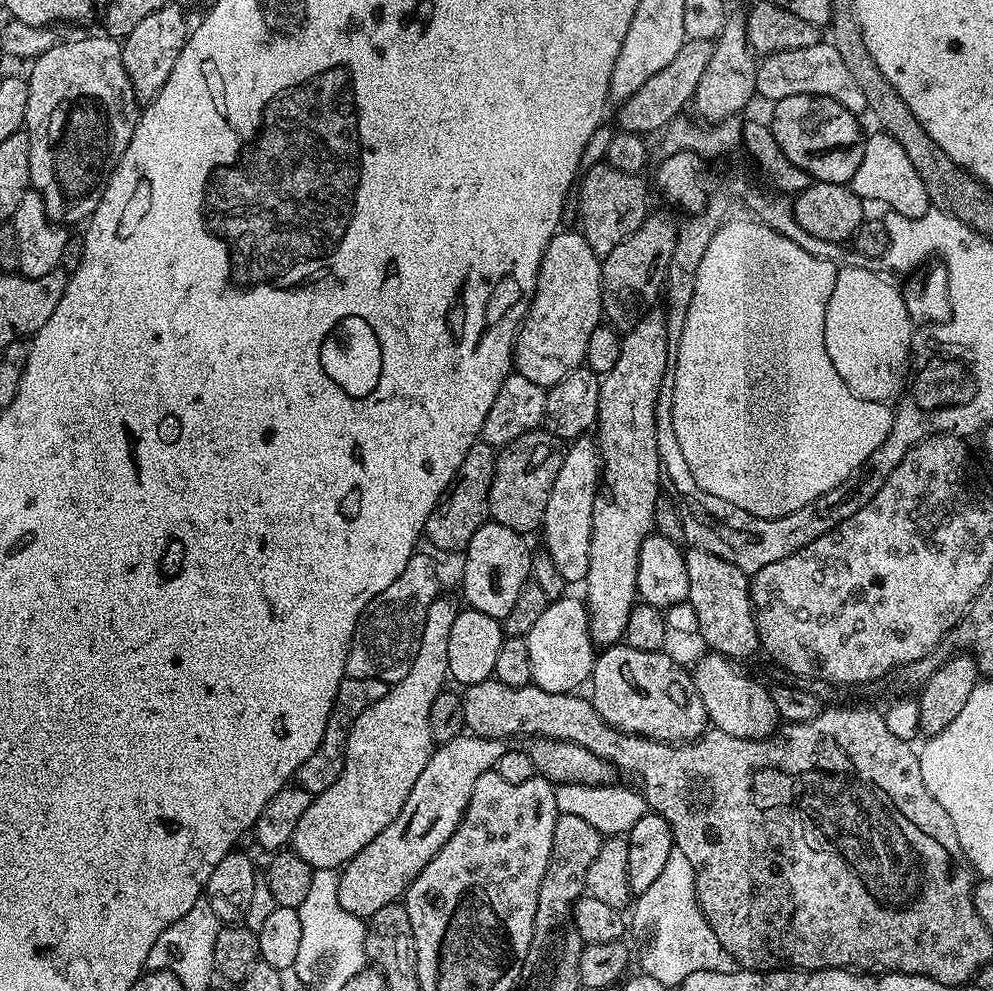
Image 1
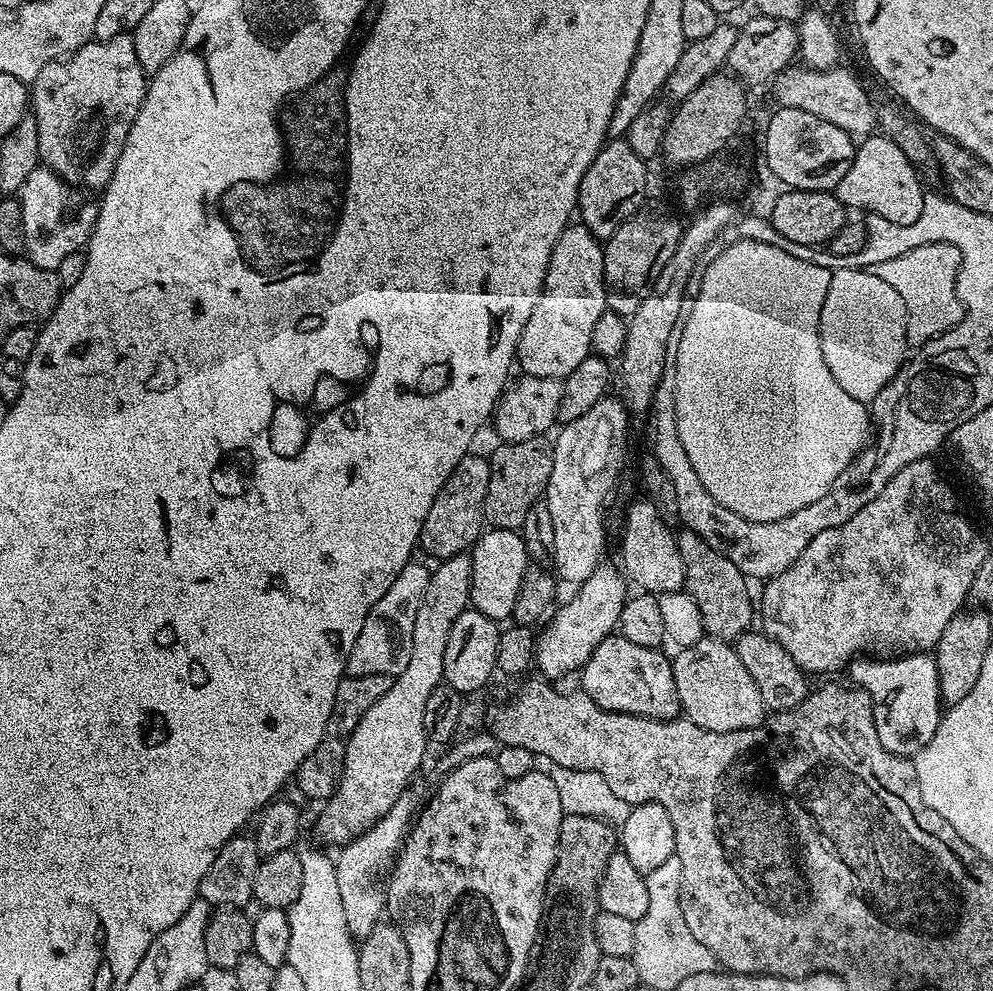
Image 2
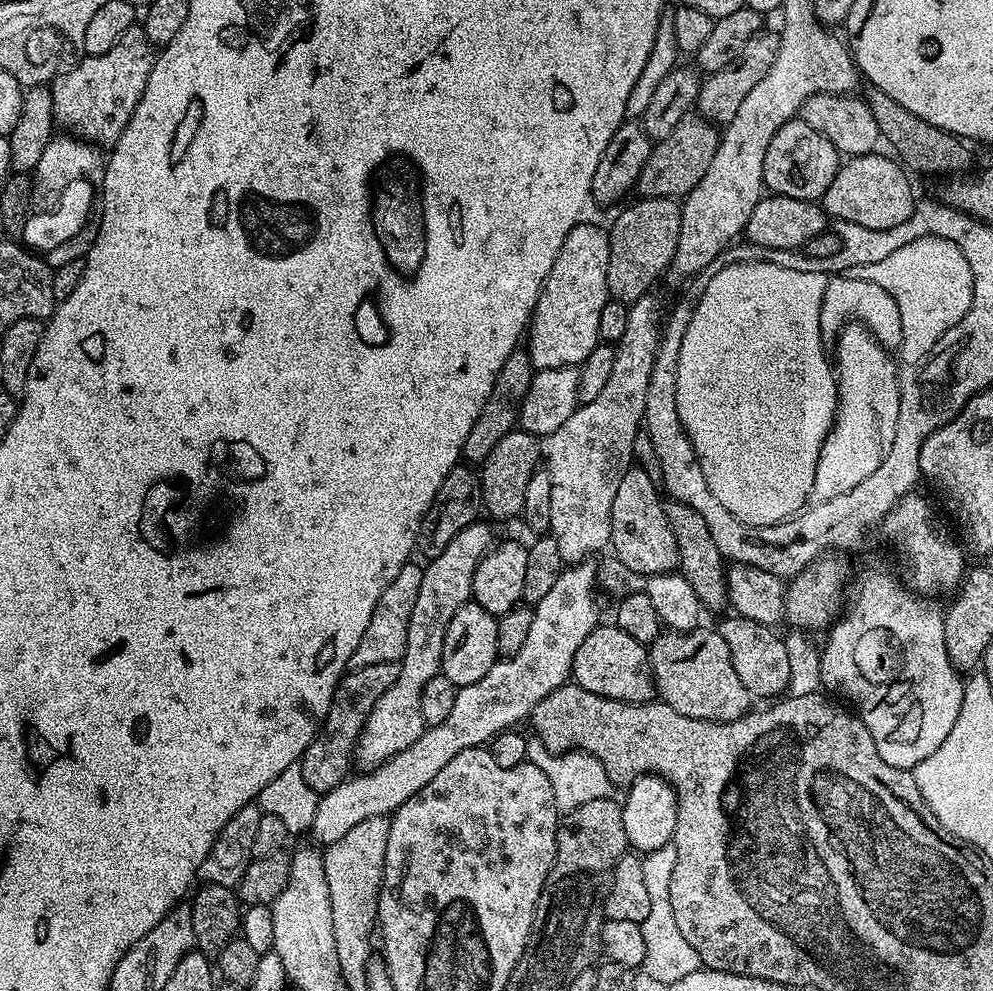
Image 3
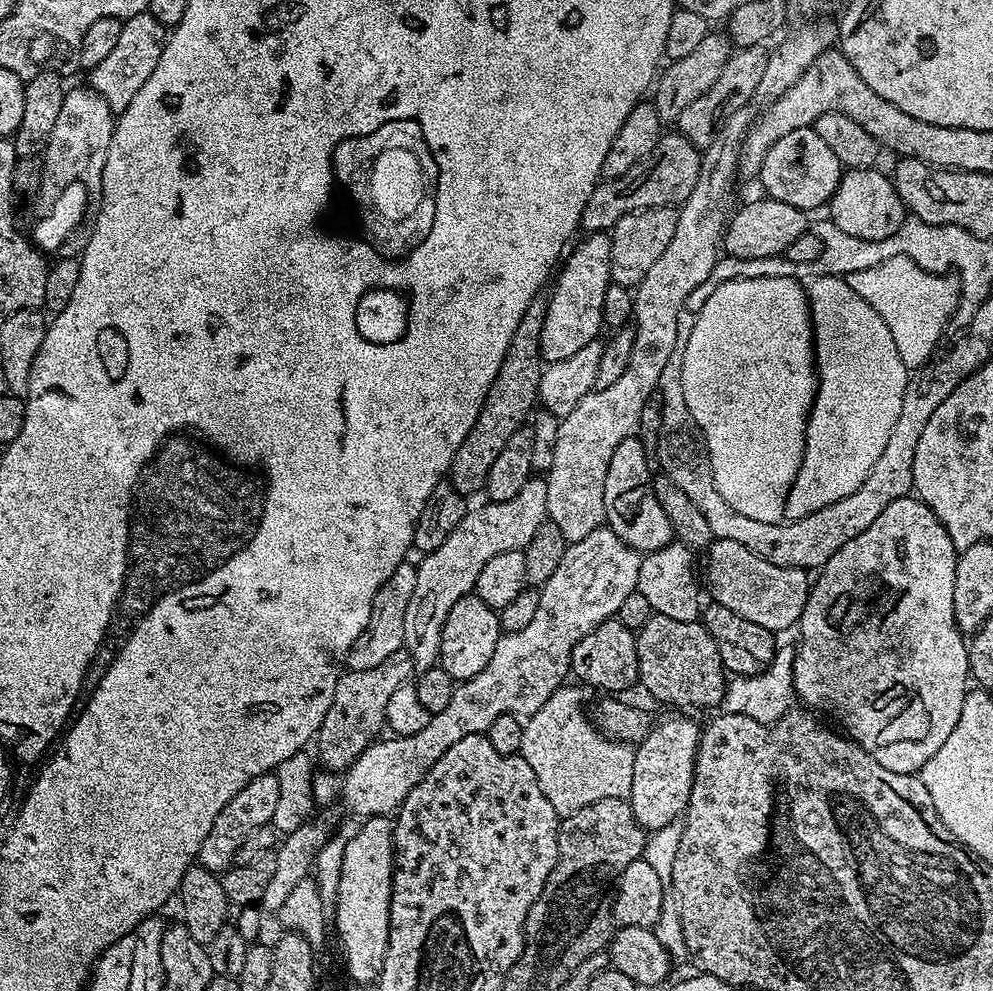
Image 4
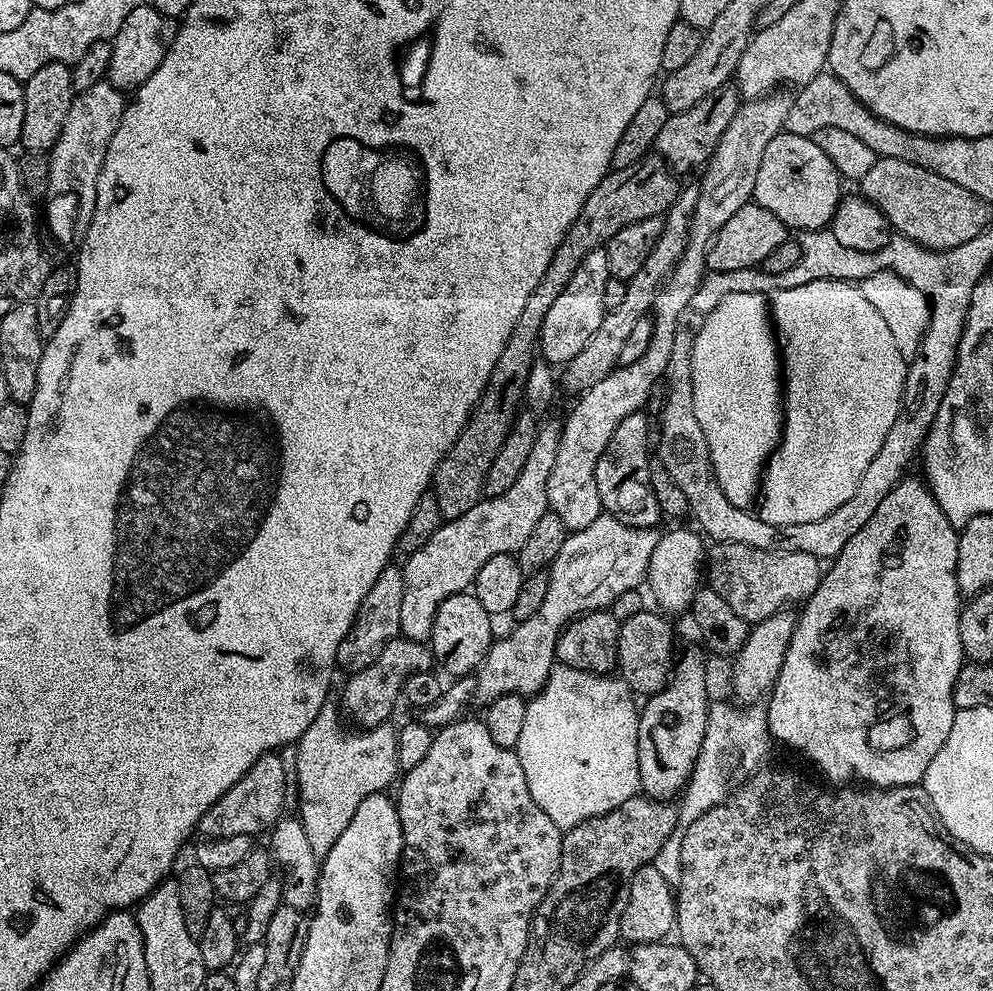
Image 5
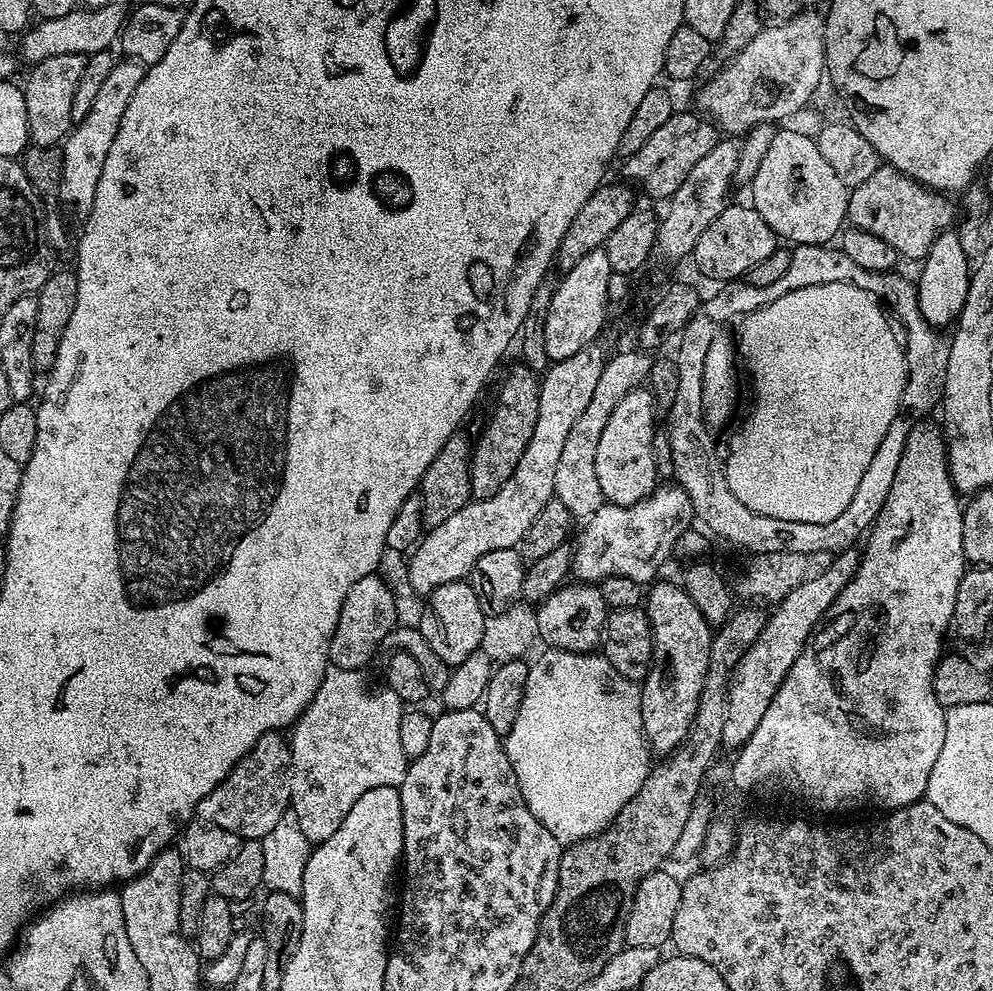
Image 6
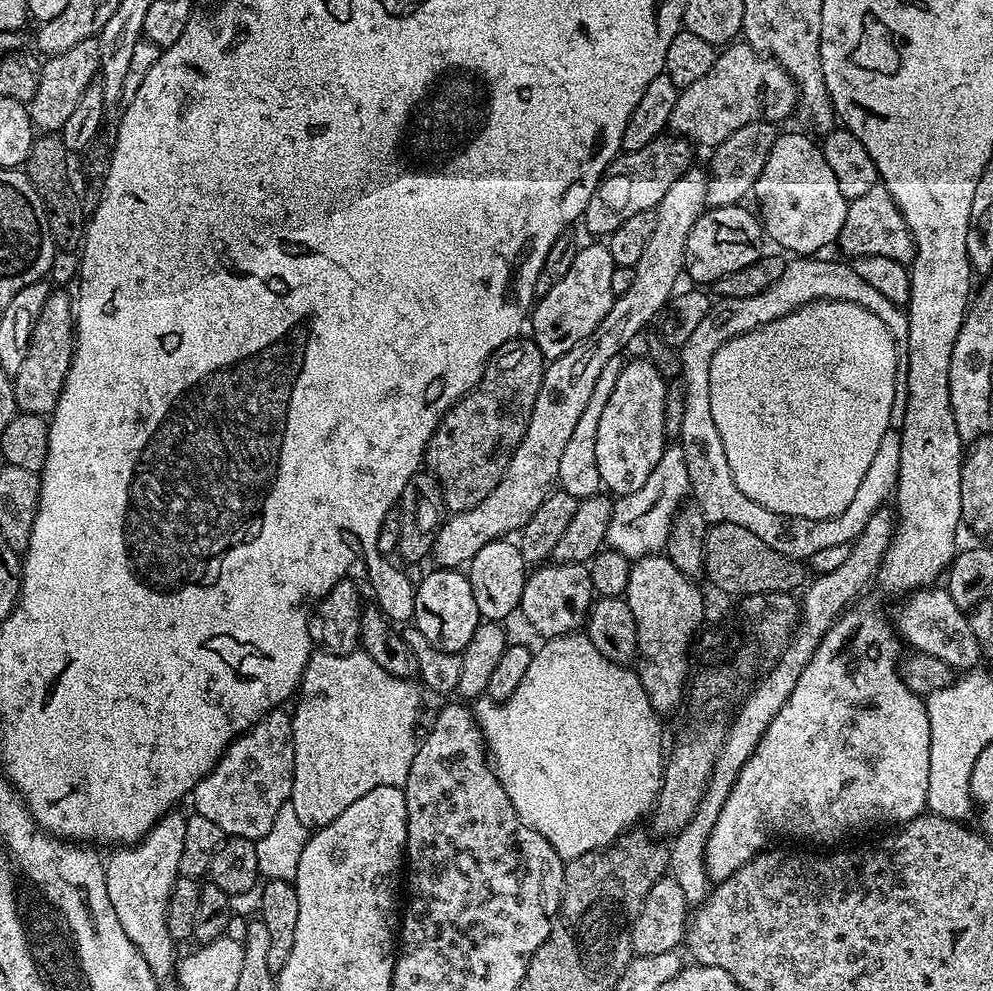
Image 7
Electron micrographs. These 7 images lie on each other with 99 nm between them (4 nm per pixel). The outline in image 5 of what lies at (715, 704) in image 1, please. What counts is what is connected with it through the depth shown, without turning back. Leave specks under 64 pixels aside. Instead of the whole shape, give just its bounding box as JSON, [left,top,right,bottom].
[616,610,674,698]

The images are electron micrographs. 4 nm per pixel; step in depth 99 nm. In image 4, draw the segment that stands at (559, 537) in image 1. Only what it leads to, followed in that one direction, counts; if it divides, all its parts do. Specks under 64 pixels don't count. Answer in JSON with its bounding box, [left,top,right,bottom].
[546,107,754,542]

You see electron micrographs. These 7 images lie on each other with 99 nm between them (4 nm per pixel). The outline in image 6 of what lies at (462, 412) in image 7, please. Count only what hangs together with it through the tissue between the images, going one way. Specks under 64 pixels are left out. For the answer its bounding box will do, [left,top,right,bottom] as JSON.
[470,362,540,500]

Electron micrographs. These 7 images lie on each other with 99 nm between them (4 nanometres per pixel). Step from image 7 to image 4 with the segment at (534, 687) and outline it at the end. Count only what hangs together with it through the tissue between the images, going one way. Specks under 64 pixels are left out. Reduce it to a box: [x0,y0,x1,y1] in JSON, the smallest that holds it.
[519,686,635,816]

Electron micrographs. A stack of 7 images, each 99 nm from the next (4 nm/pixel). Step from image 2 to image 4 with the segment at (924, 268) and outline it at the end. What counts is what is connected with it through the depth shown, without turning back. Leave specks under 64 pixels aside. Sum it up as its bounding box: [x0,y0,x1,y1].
[844,255,962,370]

